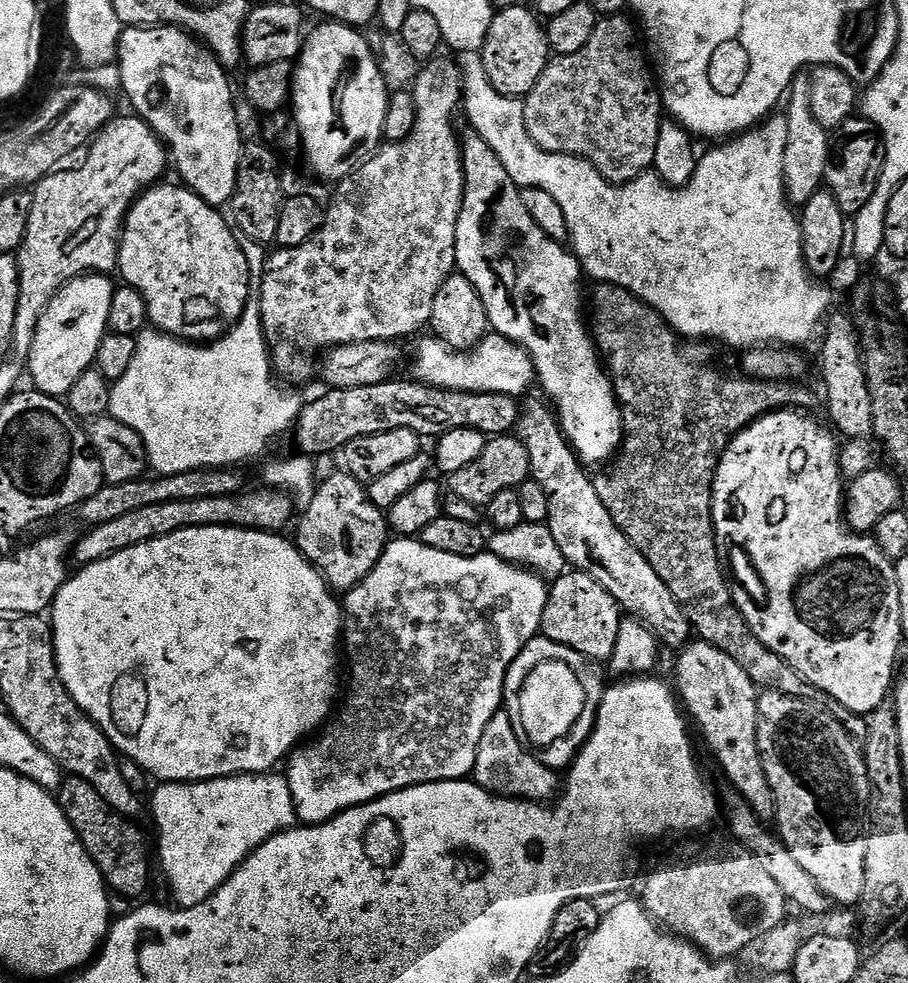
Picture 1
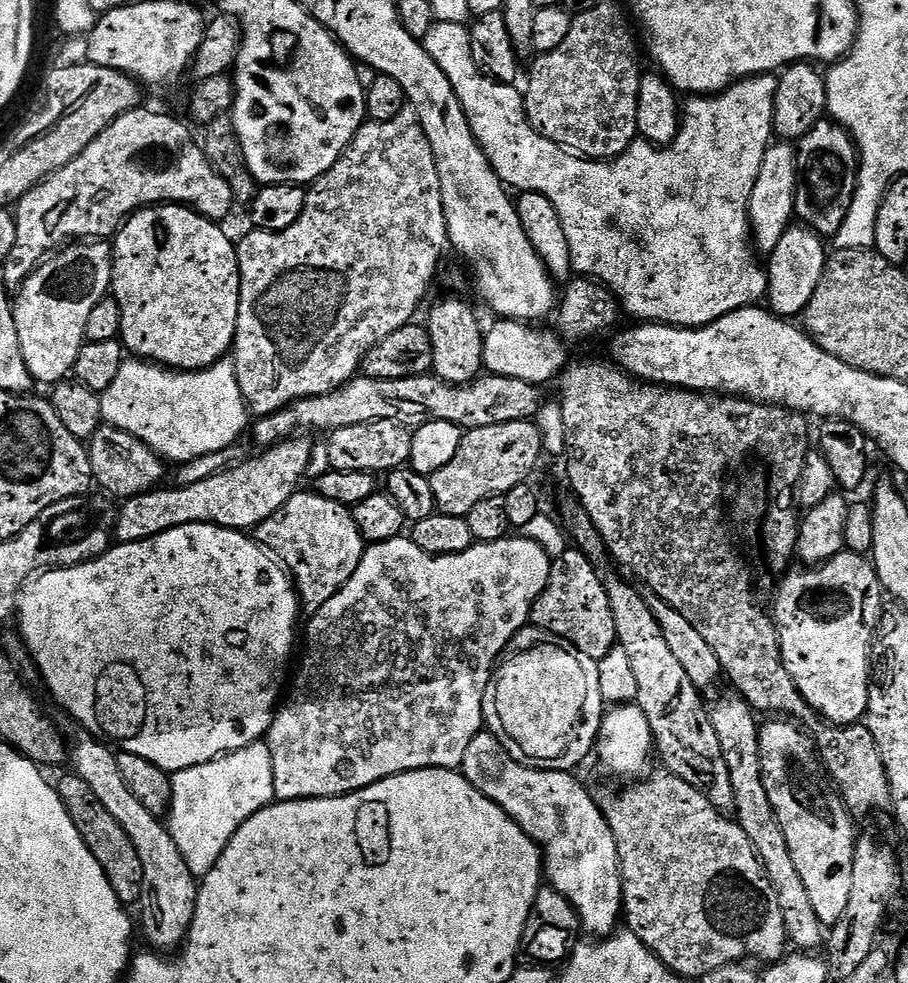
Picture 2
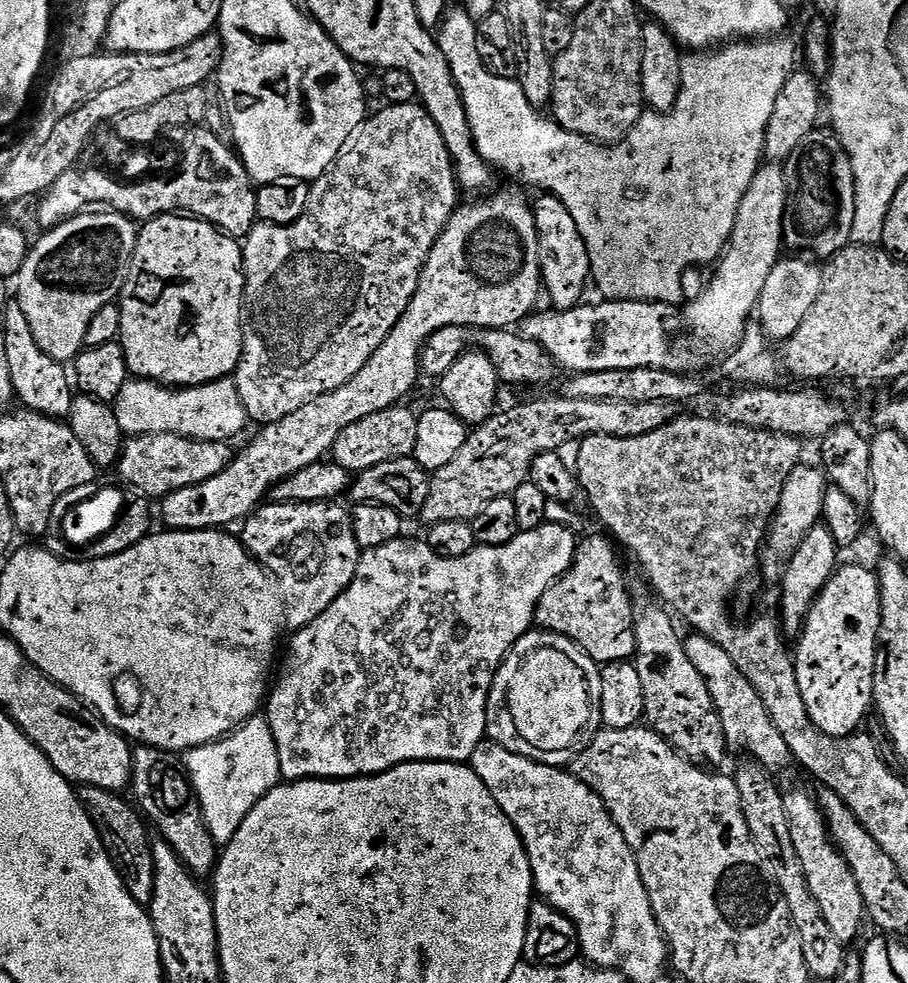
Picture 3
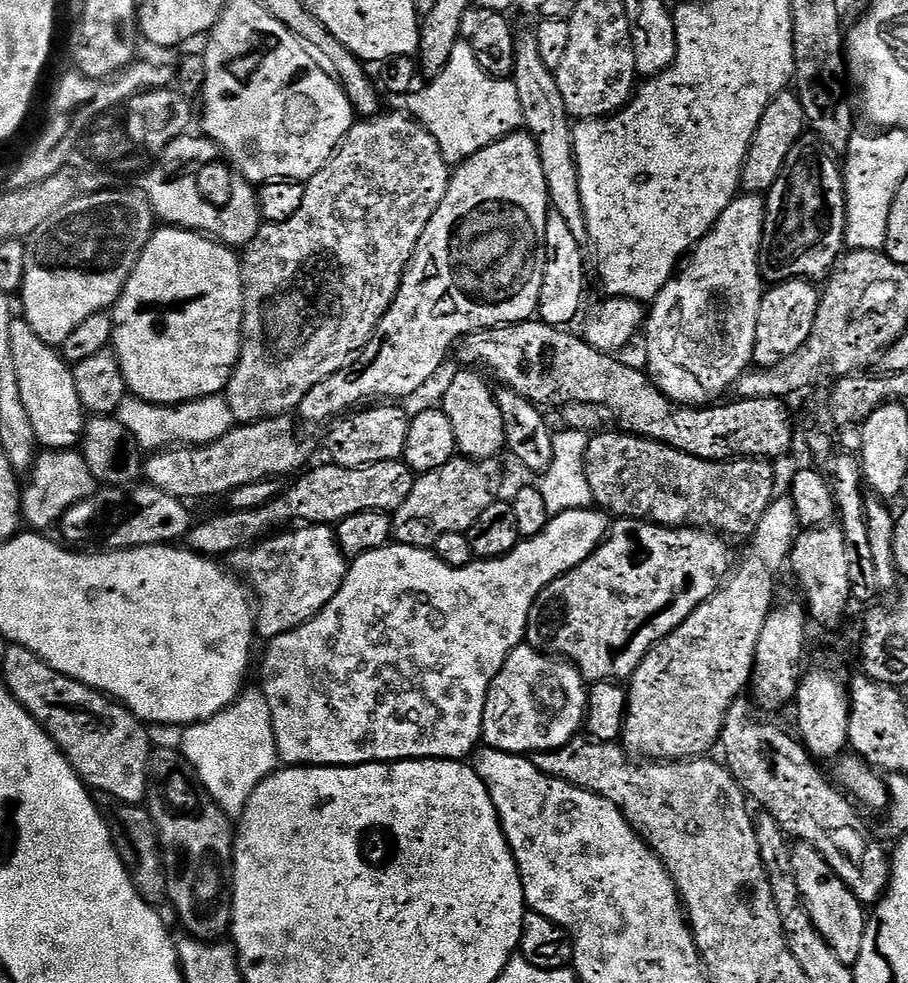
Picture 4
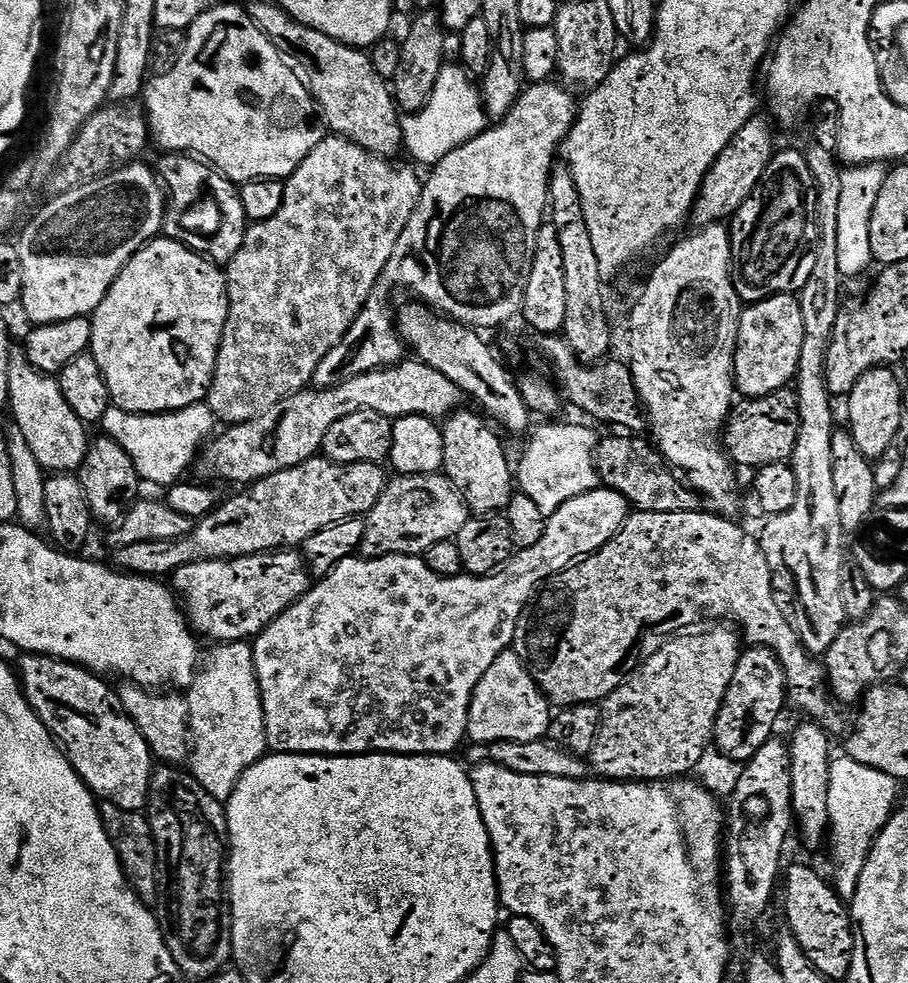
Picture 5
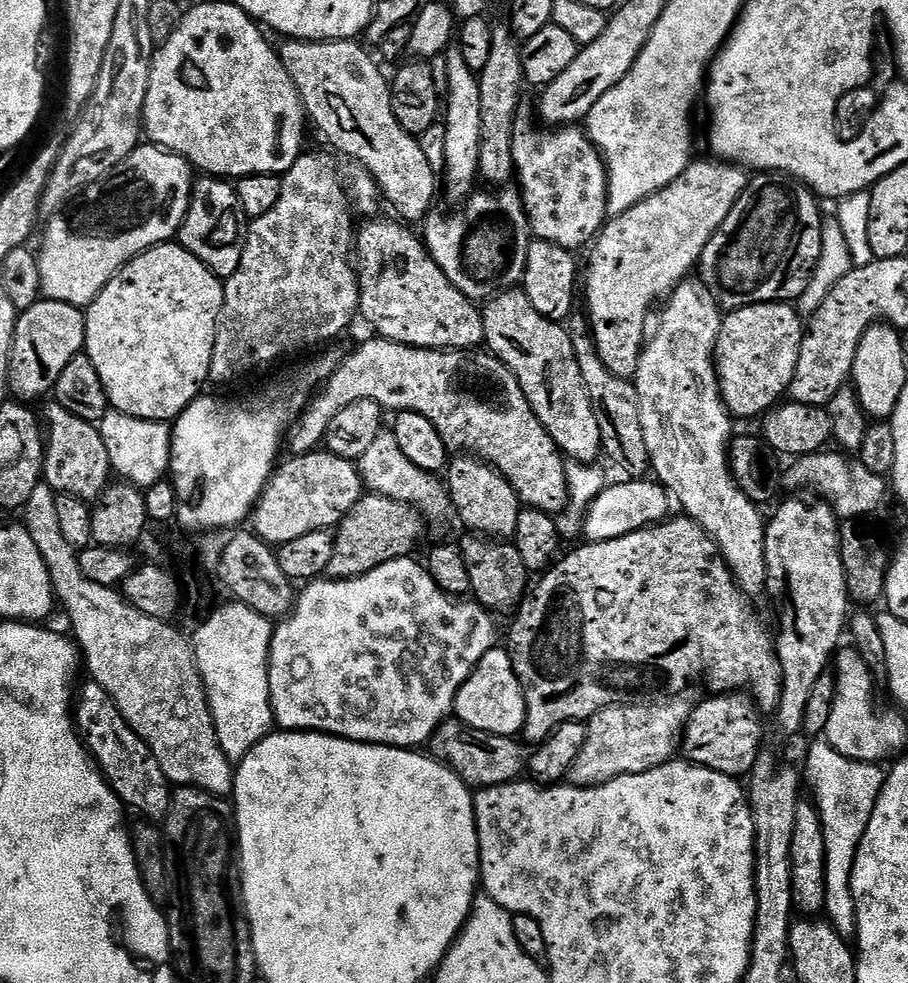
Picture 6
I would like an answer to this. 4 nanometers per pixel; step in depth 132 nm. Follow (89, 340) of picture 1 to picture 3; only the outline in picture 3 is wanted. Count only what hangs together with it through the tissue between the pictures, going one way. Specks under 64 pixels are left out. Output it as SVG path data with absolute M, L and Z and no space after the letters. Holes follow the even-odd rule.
M85 210L53 224L43 235L37 244L35 241L29 247L26 262L14 278L14 300L26 316L34 342L38 342L40 349L50 358L72 362L82 351L81 344L88 324L107 304L113 303L117 295L122 273L136 248L138 228L132 217L123 216L120 212Z

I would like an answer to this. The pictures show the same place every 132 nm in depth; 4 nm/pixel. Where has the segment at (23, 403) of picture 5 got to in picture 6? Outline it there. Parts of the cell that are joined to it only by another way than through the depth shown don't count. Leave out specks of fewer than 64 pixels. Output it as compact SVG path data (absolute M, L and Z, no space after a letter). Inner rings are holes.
M49 404L43 483L48 484L57 494L73 496L75 500L99 501L114 476L110 454L106 454L106 442L102 442L99 427L91 420L70 414L70 410L60 404Z

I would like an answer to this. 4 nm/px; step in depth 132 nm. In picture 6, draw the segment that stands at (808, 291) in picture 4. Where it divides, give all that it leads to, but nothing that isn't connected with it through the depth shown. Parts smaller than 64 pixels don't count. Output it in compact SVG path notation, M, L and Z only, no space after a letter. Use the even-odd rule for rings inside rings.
M788 302L775 304L751 304L745 308L729 311L724 316L724 325L720 328L716 343L716 376L720 379L720 393L724 405L733 417L763 417L769 410L781 403L782 397L789 391L798 366L800 343L804 340L806 328L797 309Z

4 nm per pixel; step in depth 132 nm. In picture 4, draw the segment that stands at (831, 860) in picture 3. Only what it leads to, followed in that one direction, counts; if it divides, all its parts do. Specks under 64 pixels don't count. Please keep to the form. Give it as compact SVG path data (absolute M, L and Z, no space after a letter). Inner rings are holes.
M803 850L793 851L792 875L796 878L800 901L808 912L818 934L838 954L838 962L854 966L862 954L864 929L866 927L866 908L860 899L849 890L842 881L832 872L832 867L816 852ZM865 912L865 916L864 916Z

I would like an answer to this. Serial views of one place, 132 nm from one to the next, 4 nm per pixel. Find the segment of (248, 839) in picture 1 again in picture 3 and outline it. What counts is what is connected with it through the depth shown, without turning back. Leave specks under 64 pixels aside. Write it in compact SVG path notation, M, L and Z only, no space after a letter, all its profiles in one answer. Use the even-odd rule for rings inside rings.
M260 714L251 716L245 724L212 744L188 749L183 753L182 763L196 791L206 826L220 846L229 844L246 814L282 780L278 746L267 719Z

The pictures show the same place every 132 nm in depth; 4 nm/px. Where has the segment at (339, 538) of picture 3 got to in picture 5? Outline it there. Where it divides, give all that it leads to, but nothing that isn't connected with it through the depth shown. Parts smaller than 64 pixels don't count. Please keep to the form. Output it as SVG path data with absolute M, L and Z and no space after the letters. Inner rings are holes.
M296 550L259 552L256 556L238 556L235 560L203 560L187 564L171 573L170 584L182 601L189 625L197 633L210 636L215 642L248 642L307 594L310 587L307 566L305 557Z

